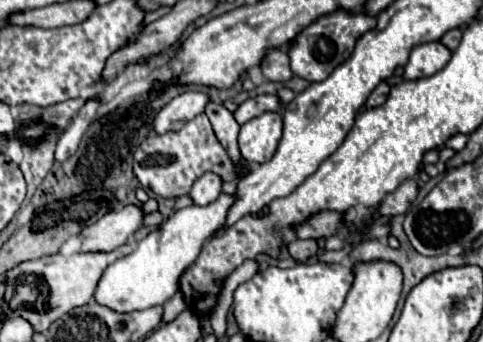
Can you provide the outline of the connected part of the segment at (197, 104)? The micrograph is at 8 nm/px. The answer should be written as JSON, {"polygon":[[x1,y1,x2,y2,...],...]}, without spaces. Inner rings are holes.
{"polygon":[[188,90,188,92,178,94,154,118,154,132,156,134,164,134,164,132,180,130,188,120,192,120,194,116,202,114,208,102,210,102,210,96,206,92]]}

